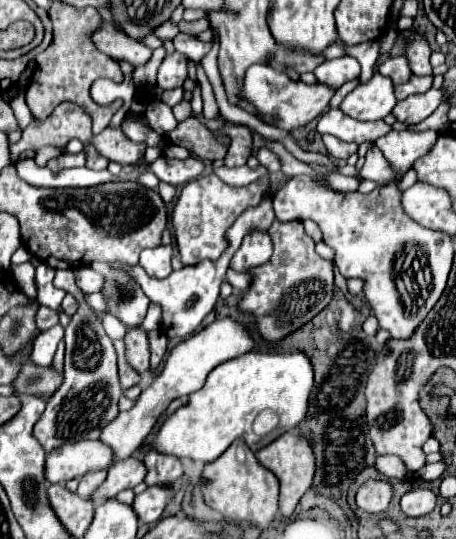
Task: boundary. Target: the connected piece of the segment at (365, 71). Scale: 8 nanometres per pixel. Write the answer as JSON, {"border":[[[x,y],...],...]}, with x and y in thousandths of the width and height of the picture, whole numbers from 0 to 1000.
{"border":[[[816,74],[816,78],[798,78],[772,89],[754,89],[759,100],[776,104],[792,122],[789,152],[807,152],[807,145],[816,141],[816,126],[833,108],[833,74]]]}

